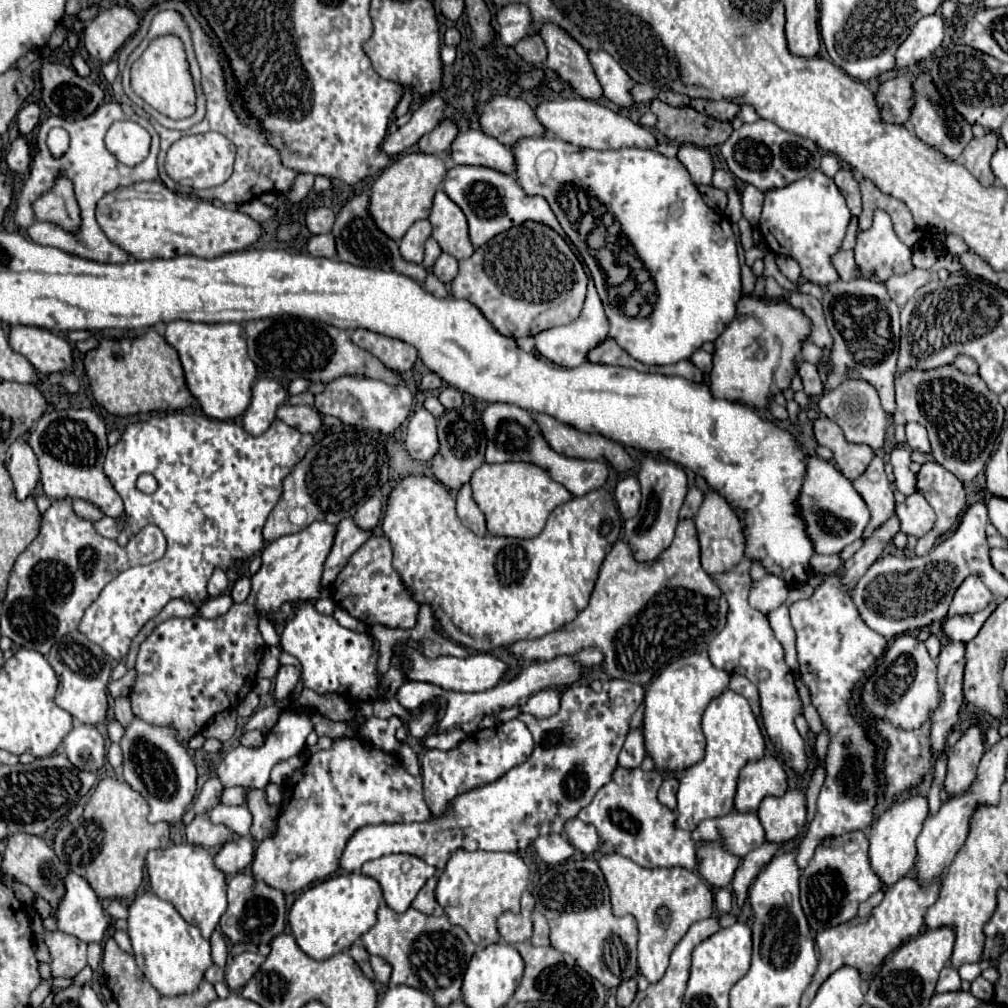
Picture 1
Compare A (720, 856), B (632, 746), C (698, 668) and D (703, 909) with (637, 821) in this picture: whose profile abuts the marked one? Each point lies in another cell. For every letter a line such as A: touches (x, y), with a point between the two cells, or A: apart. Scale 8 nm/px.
A: touches (697, 859)
B: touches (627, 768)
C: touches (658, 769)
D: touches (645, 866)

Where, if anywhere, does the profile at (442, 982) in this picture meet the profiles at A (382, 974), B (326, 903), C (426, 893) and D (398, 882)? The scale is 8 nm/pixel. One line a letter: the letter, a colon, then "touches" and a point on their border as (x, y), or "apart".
A: touches (386, 962)
B: touches (374, 923)
C: touches (424, 912)
D: touches (394, 910)

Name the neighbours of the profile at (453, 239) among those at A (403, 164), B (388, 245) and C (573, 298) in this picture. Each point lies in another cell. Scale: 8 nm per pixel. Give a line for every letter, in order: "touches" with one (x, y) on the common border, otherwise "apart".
A: touches (432, 202)
B: apart
C: touches (468, 257)

